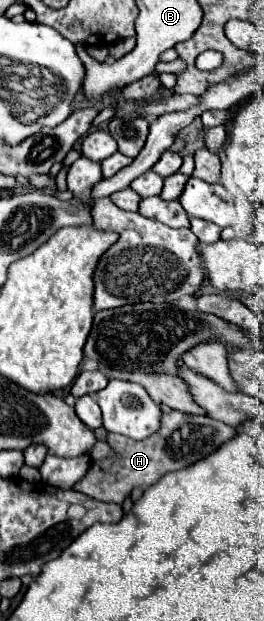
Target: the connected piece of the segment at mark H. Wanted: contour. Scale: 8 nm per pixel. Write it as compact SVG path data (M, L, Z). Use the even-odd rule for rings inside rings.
M180 411L164 413L160 419L160 429L144 441L132 441L124 435L106 433L106 443L110 445L114 457L92 461L92 469L88 469L88 473L74 485L74 489L98 501L122 503L124 497L130 495L134 487L144 489L148 485L154 485L164 473L178 471L182 467L196 463L198 459L210 455L222 443L232 439L234 435L236 435L234 427L204 415L188 415Z

